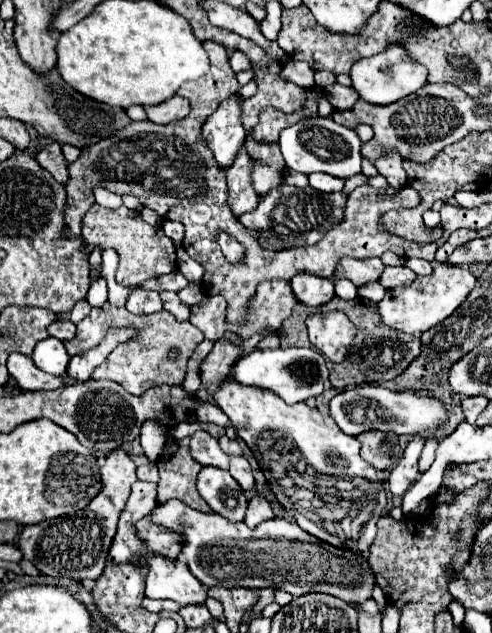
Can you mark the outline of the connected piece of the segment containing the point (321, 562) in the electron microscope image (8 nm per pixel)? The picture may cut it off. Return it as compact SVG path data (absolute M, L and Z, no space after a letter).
M178 500L156 506L148 518L162 522L174 532L182 532L182 558L186 560L190 572L208 588L286 586L286 592L290 592L294 598L308 592L324 592L344 602L366 602L372 596L374 572L364 556L354 556L348 550L320 542L316 536L304 532L296 522L274 518L262 522L256 530L250 530L244 522L232 524L214 512L202 514Z

